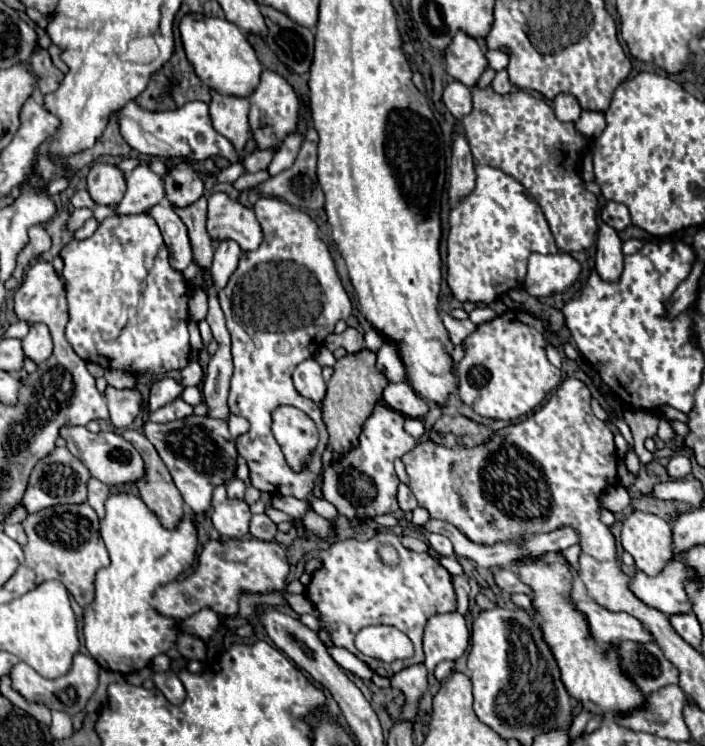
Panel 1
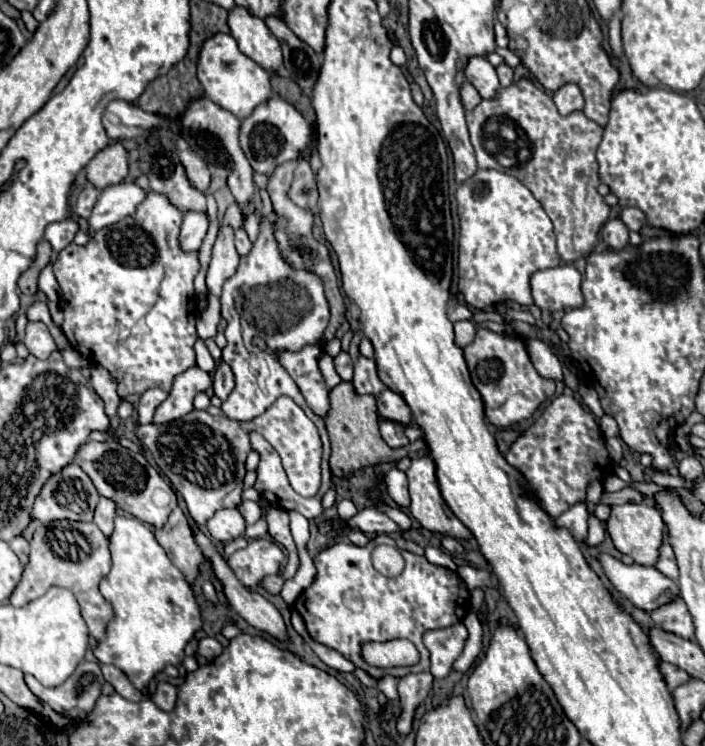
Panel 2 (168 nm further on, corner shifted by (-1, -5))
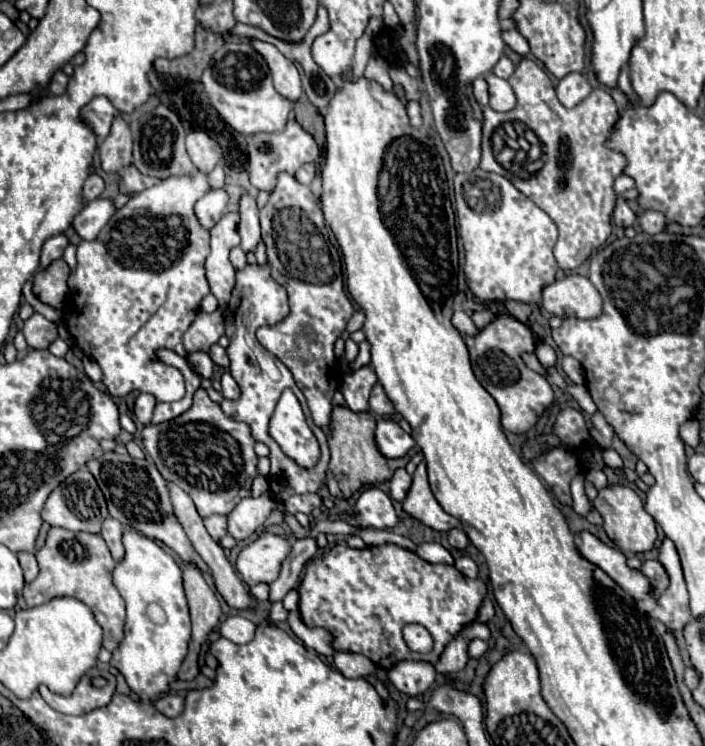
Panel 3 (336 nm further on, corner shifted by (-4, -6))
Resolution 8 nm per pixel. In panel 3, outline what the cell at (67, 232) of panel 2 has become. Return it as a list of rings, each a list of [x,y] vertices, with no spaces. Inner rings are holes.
[[[54,235],[54,237],[50,237],[50,239],[44,243],[44,247],[42,247],[40,269],[48,269],[48,265],[50,265],[52,261],[60,259],[62,253],[64,253],[64,249],[66,249],[66,245],[68,245],[66,235]]]

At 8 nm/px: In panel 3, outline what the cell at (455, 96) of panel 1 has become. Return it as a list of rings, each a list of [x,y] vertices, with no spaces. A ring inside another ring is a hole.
[[[478,77],[478,79],[474,81],[472,91],[474,91],[474,99],[476,99],[482,107],[486,107],[486,105],[488,105],[488,83],[486,83],[484,77]]]

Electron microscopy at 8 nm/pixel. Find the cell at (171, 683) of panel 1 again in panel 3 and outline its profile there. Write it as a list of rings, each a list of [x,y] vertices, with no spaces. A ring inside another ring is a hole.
[[[166,693],[154,705],[156,705],[156,709],[162,715],[166,715],[166,717],[178,717],[184,711],[184,697],[174,695],[174,693]]]

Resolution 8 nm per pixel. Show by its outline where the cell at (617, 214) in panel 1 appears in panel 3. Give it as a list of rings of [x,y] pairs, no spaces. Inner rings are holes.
[[[646,211],[642,217],[640,217],[640,227],[644,233],[662,233],[666,231],[666,225],[668,225],[668,219],[660,213],[660,211]]]

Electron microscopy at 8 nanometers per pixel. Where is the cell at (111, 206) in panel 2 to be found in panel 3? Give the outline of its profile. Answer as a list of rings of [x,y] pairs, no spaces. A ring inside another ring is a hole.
[[[94,199],[88,201],[88,205],[74,217],[72,227],[84,241],[94,241],[100,233],[100,229],[108,223],[108,219],[114,215],[116,207],[110,199]]]

